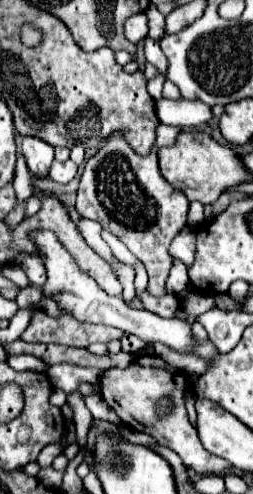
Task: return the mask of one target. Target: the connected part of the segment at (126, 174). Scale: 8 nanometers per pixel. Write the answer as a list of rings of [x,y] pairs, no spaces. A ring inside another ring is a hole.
[[[112,136],[84,166],[76,210],[84,218],[100,222],[128,246],[148,270],[148,292],[160,298],[164,296],[164,284],[172,266],[168,246],[186,226],[188,204],[188,198],[160,176],[158,150],[152,150],[148,156],[138,156],[122,136]]]

